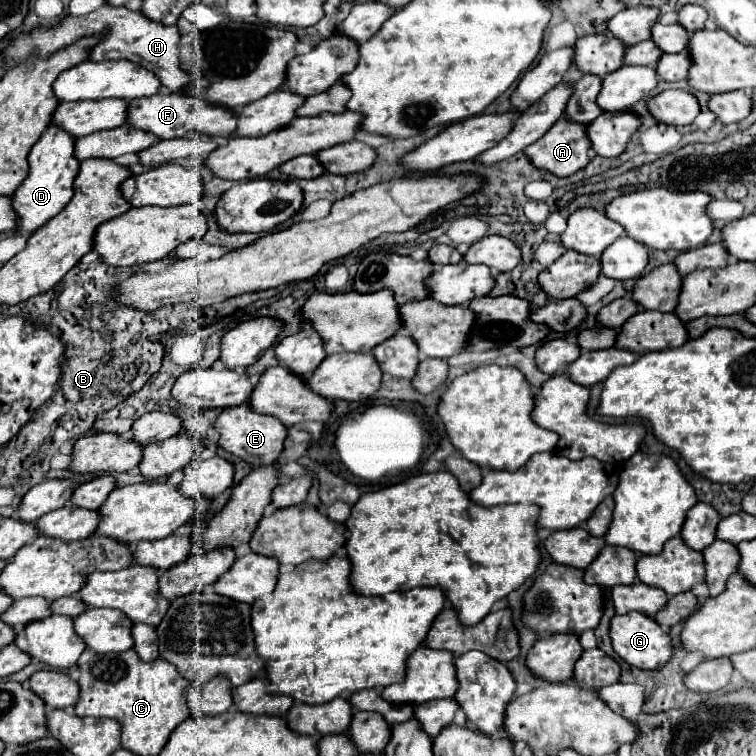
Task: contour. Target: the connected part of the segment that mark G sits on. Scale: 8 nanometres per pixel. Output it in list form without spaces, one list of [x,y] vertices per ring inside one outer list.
[[[630,611],[626,615],[614,615],[610,621],[610,639],[612,639],[612,649],[620,655],[620,659],[638,669],[656,669],[660,667],[660,663],[668,663],[672,655],[668,633],[660,629],[660,625],[656,625],[654,619],[640,615],[638,611]]]

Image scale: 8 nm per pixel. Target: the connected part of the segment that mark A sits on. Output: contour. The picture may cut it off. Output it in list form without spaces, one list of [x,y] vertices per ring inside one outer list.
[[[562,117],[544,137],[528,145],[526,151],[536,167],[558,177],[568,177],[584,169],[590,161],[590,139],[586,135],[586,125]]]

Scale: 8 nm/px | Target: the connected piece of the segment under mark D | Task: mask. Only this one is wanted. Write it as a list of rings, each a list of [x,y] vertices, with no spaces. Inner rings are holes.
[[[50,125],[38,143],[32,147],[28,161],[30,161],[30,173],[28,179],[14,191],[14,211],[18,213],[18,229],[36,231],[42,227],[48,219],[60,213],[62,207],[66,207],[74,195],[72,183],[78,175],[80,161],[74,157],[74,141],[76,137],[66,133],[58,125]]]

